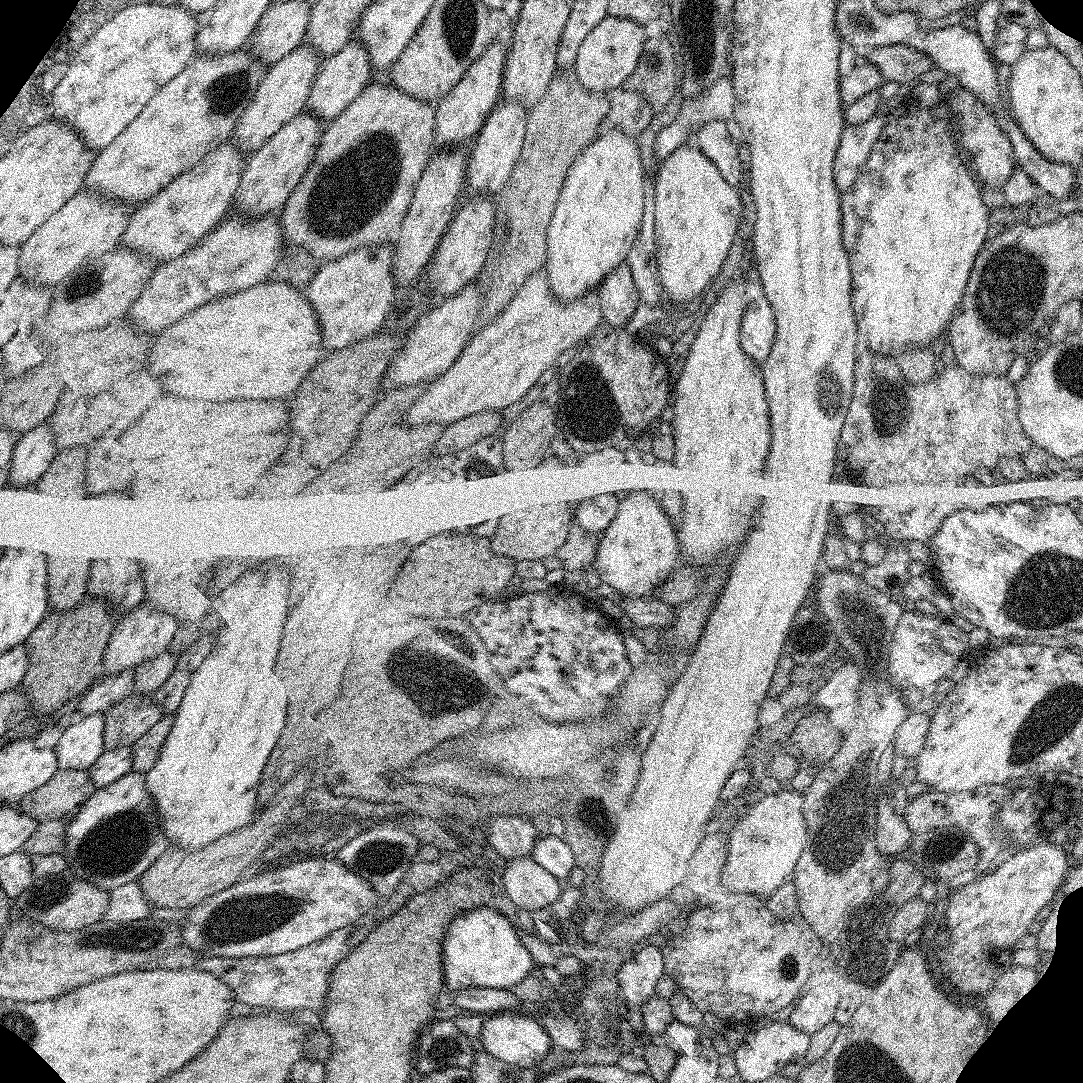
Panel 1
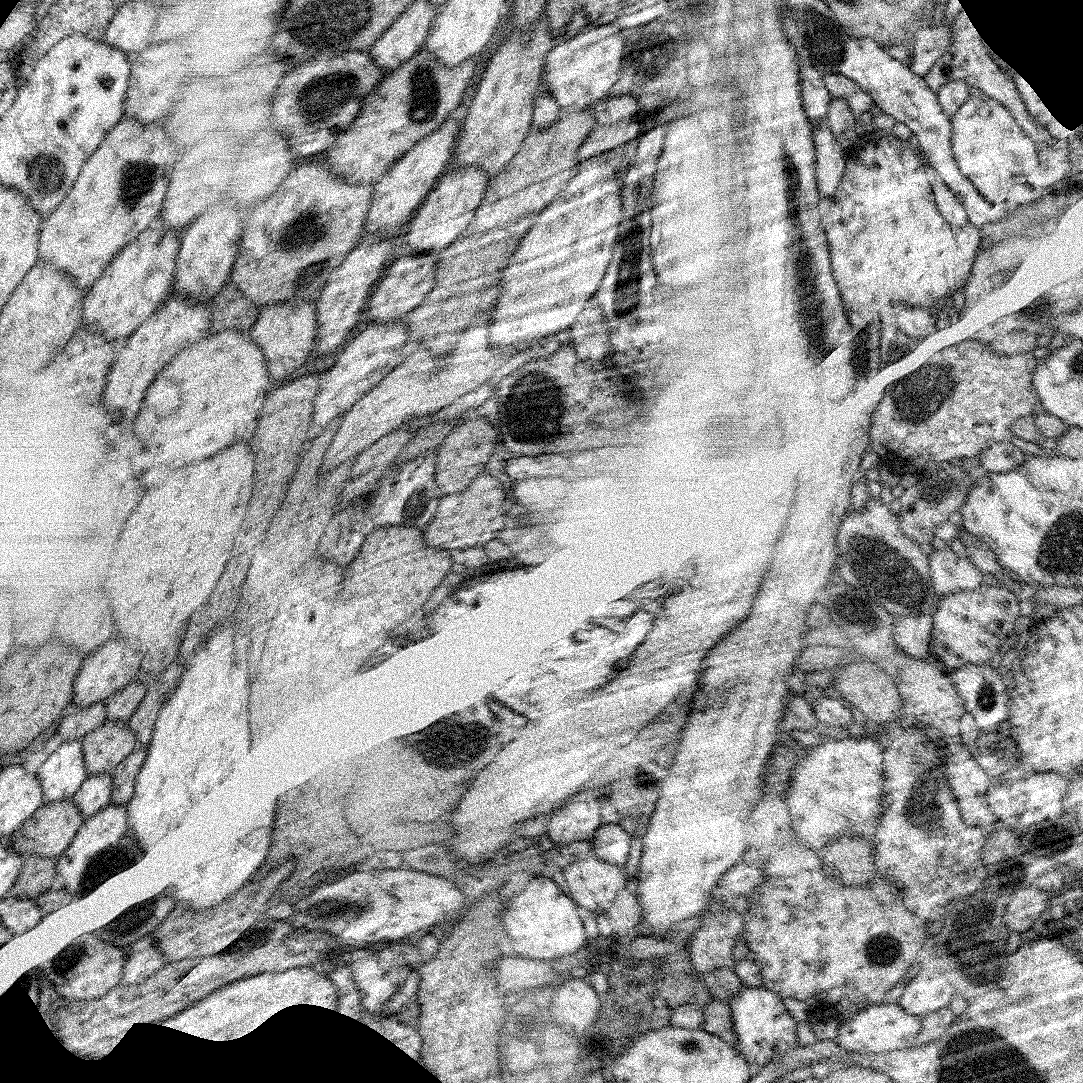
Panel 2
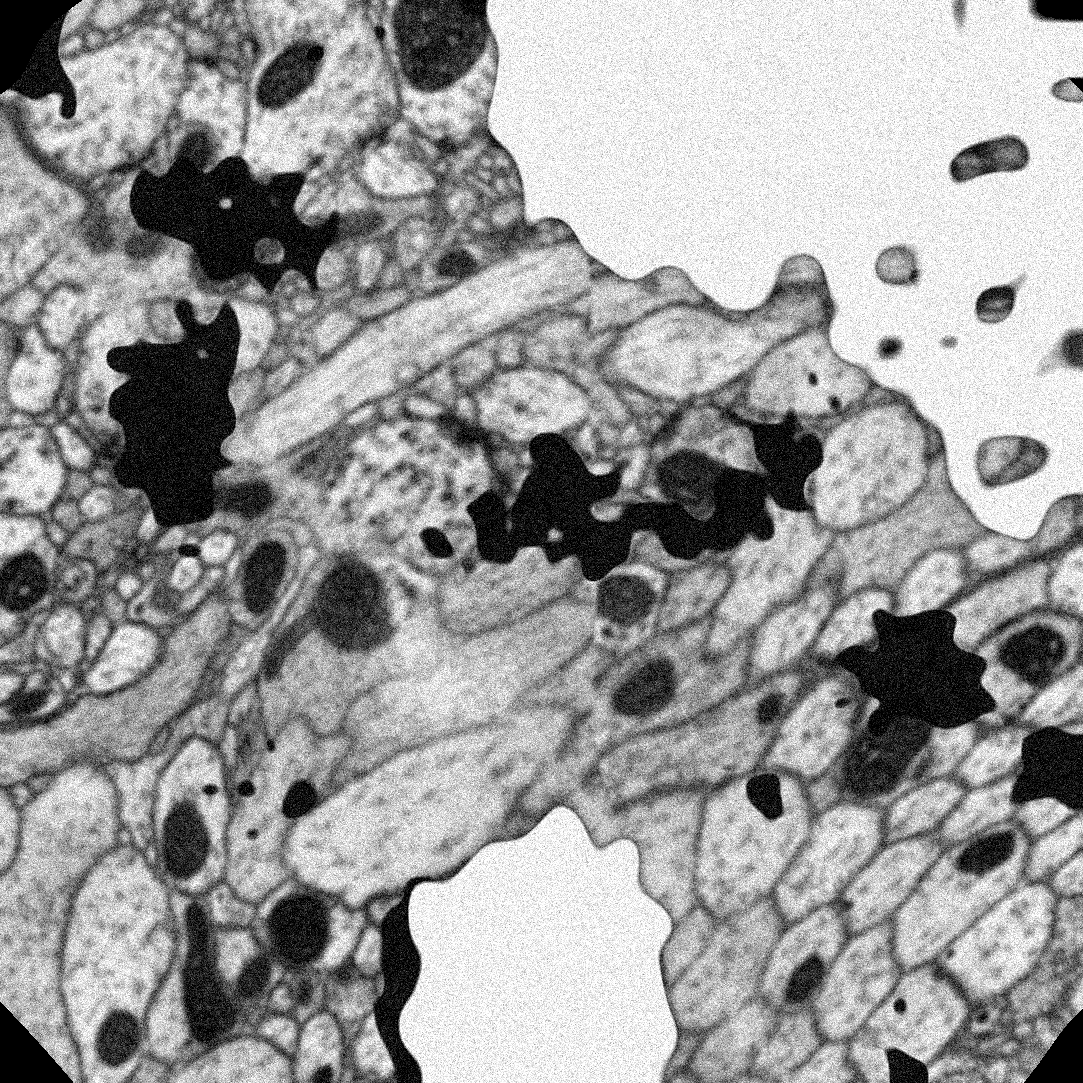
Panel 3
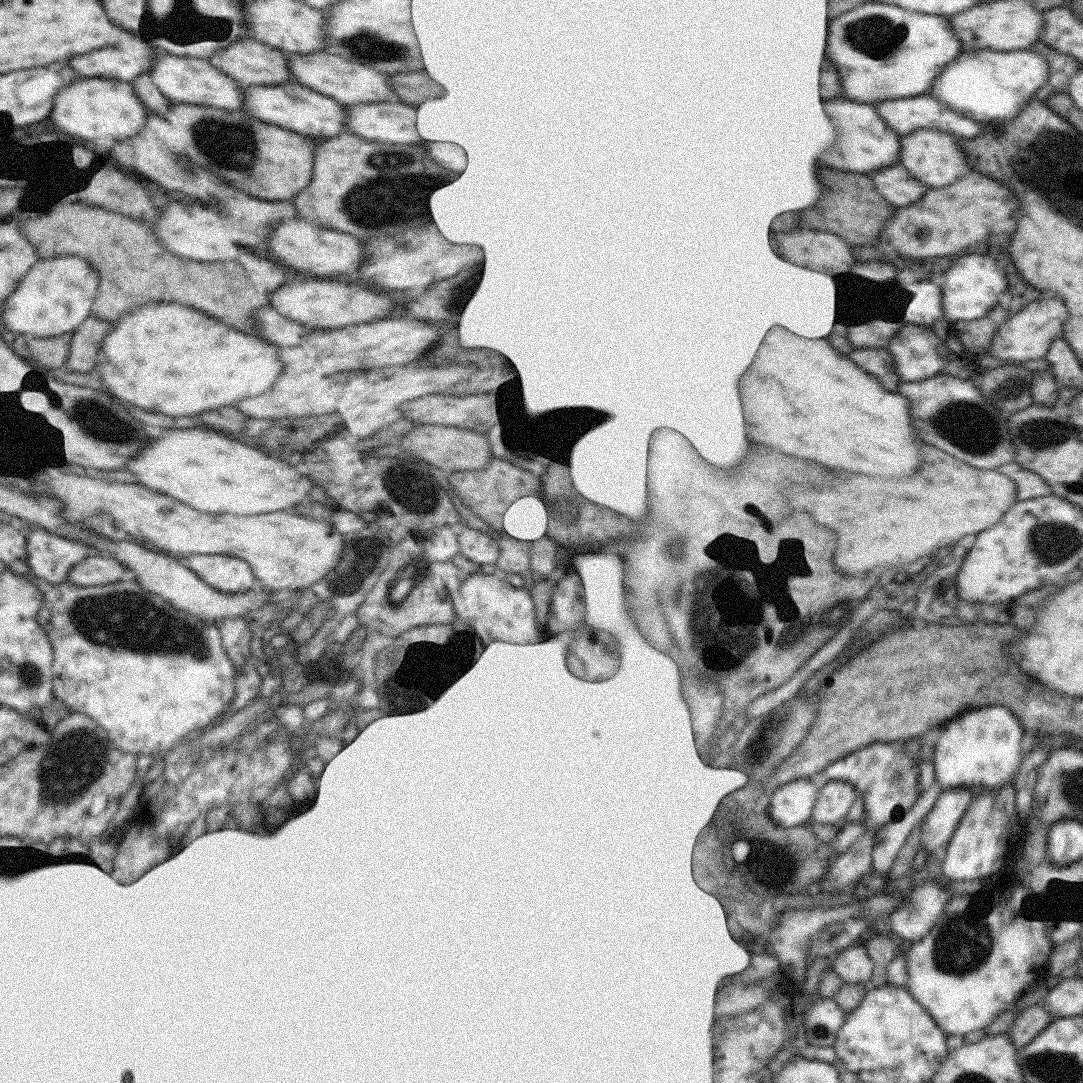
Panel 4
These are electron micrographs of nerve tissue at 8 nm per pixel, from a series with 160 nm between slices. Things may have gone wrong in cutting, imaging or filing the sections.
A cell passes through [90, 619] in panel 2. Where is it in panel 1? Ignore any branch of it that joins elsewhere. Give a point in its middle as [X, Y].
[118, 574]

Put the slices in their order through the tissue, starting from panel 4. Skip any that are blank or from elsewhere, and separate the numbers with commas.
4, 3, 1, 2

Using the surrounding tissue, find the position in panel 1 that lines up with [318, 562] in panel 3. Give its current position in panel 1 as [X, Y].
[487, 718]

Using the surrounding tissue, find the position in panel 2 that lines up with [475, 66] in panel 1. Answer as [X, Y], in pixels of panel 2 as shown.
[441, 111]

